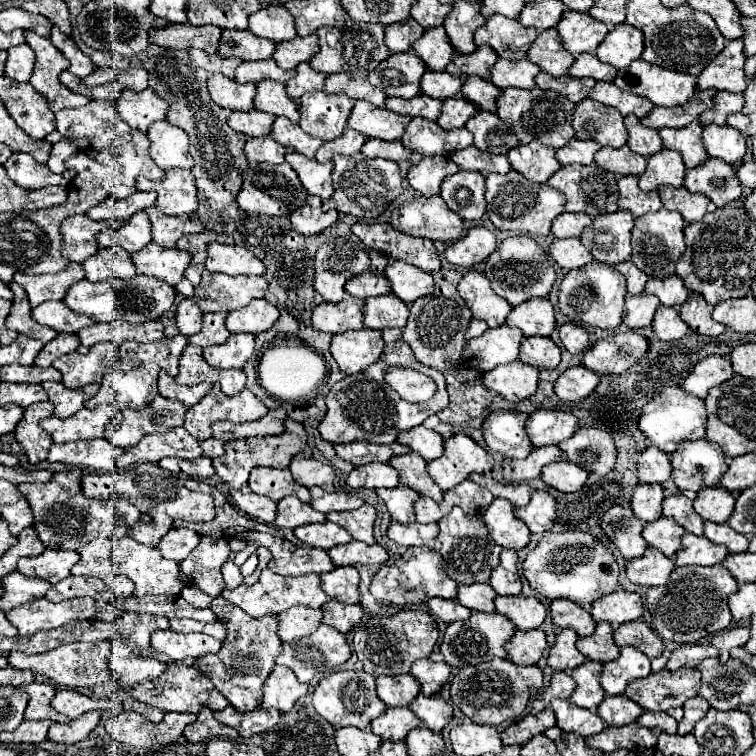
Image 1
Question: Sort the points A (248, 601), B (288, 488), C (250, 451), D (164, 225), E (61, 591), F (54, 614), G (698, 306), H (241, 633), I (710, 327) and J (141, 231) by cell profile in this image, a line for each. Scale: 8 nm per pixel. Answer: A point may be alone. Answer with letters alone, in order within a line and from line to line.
A
B
C
D
E
F
G I
H
J

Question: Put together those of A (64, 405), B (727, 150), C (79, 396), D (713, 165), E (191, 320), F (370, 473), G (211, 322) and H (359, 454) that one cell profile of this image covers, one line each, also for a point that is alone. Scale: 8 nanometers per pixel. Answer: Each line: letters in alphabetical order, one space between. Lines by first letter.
A C
B
D
E
F
G
H

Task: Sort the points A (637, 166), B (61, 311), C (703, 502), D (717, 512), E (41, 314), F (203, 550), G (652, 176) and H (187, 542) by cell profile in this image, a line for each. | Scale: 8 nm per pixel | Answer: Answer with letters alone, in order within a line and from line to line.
A
B E
C D
F
G
H

